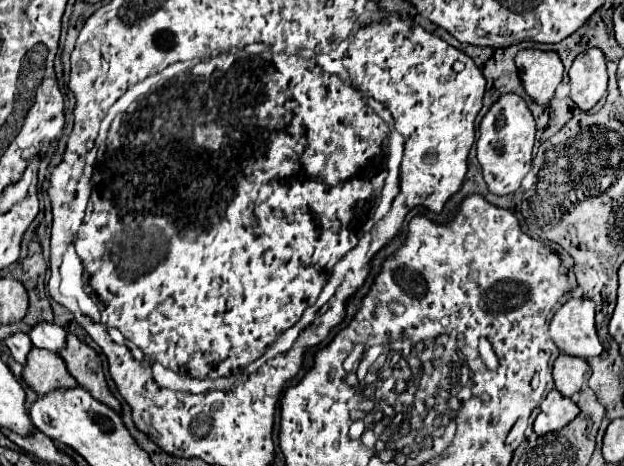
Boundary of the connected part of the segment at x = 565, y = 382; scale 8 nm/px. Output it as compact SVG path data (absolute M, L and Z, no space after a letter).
M561 354L555 360L553 380L555 380L557 390L563 392L565 396L573 396L575 392L579 392L583 388L583 384L589 380L589 376L591 376L591 368L589 368L587 360L583 360L583 358Z

